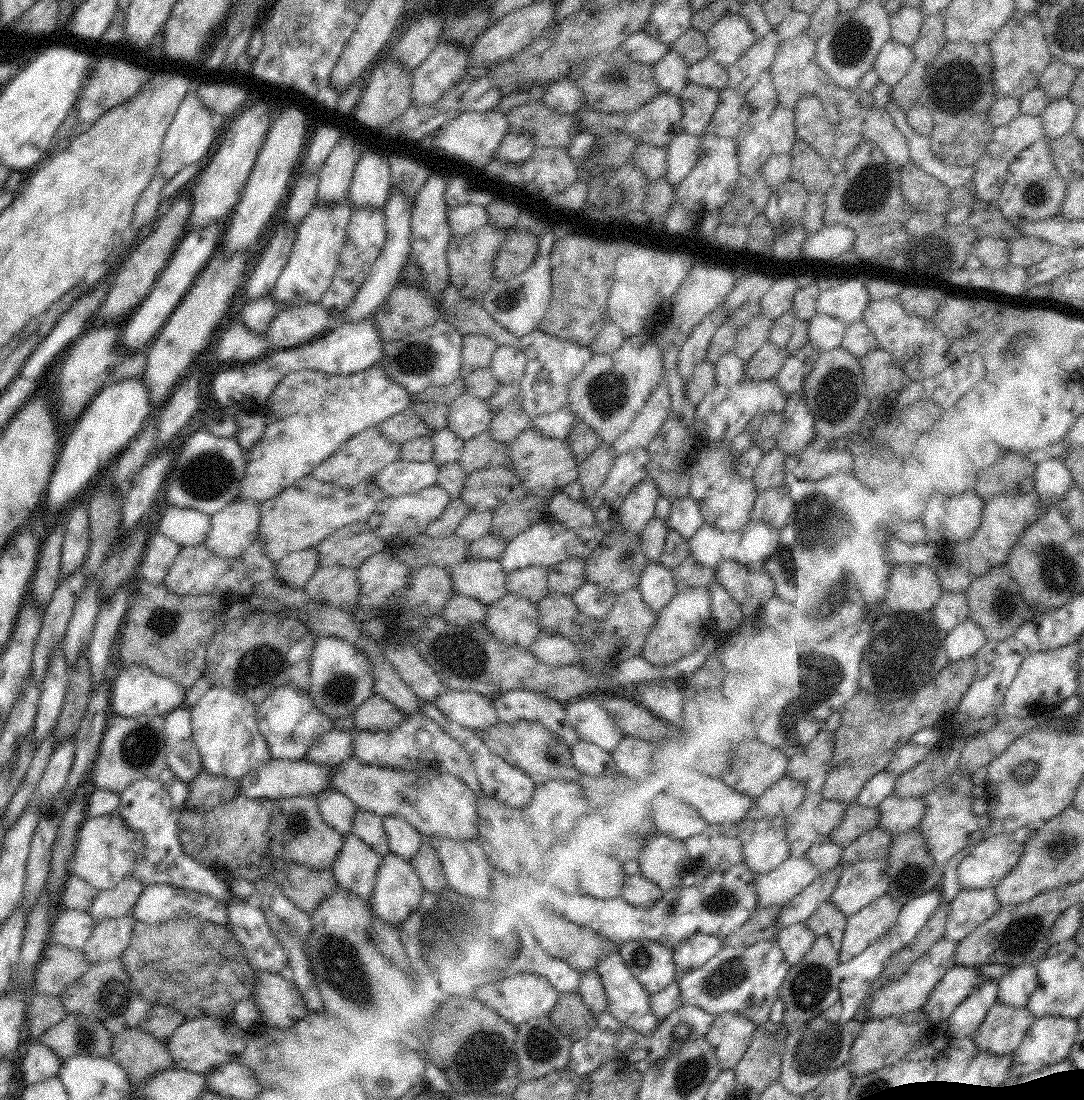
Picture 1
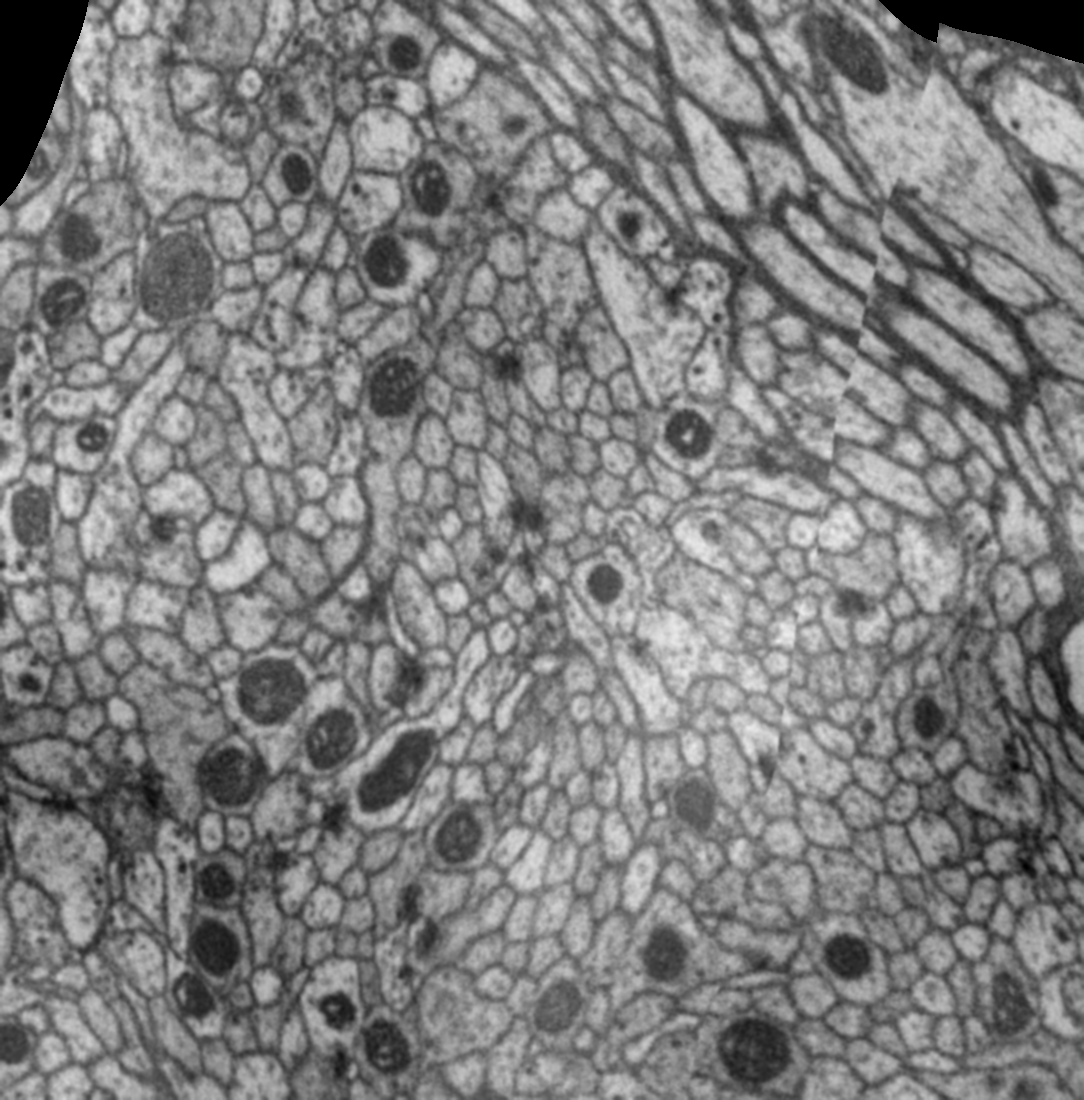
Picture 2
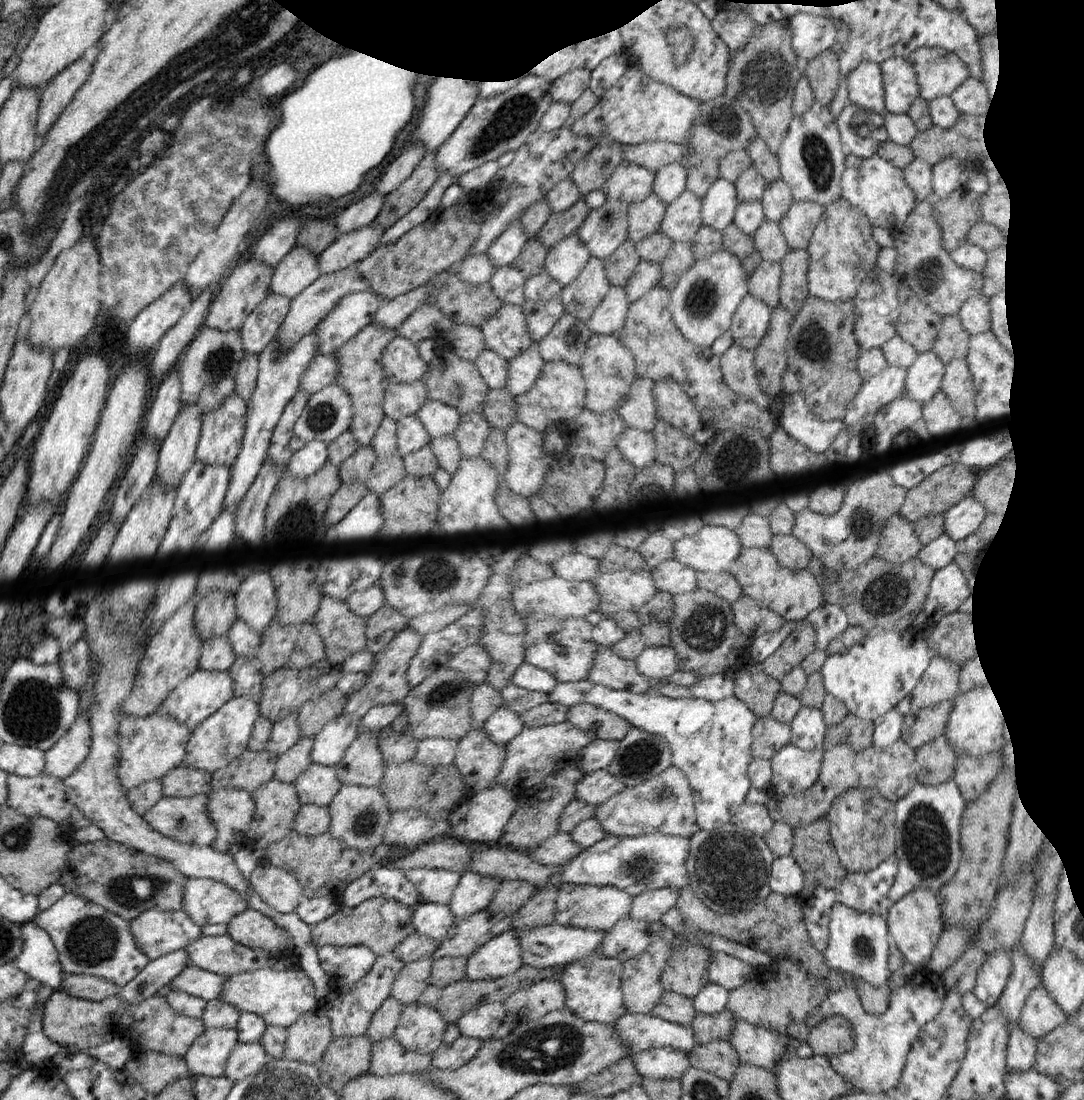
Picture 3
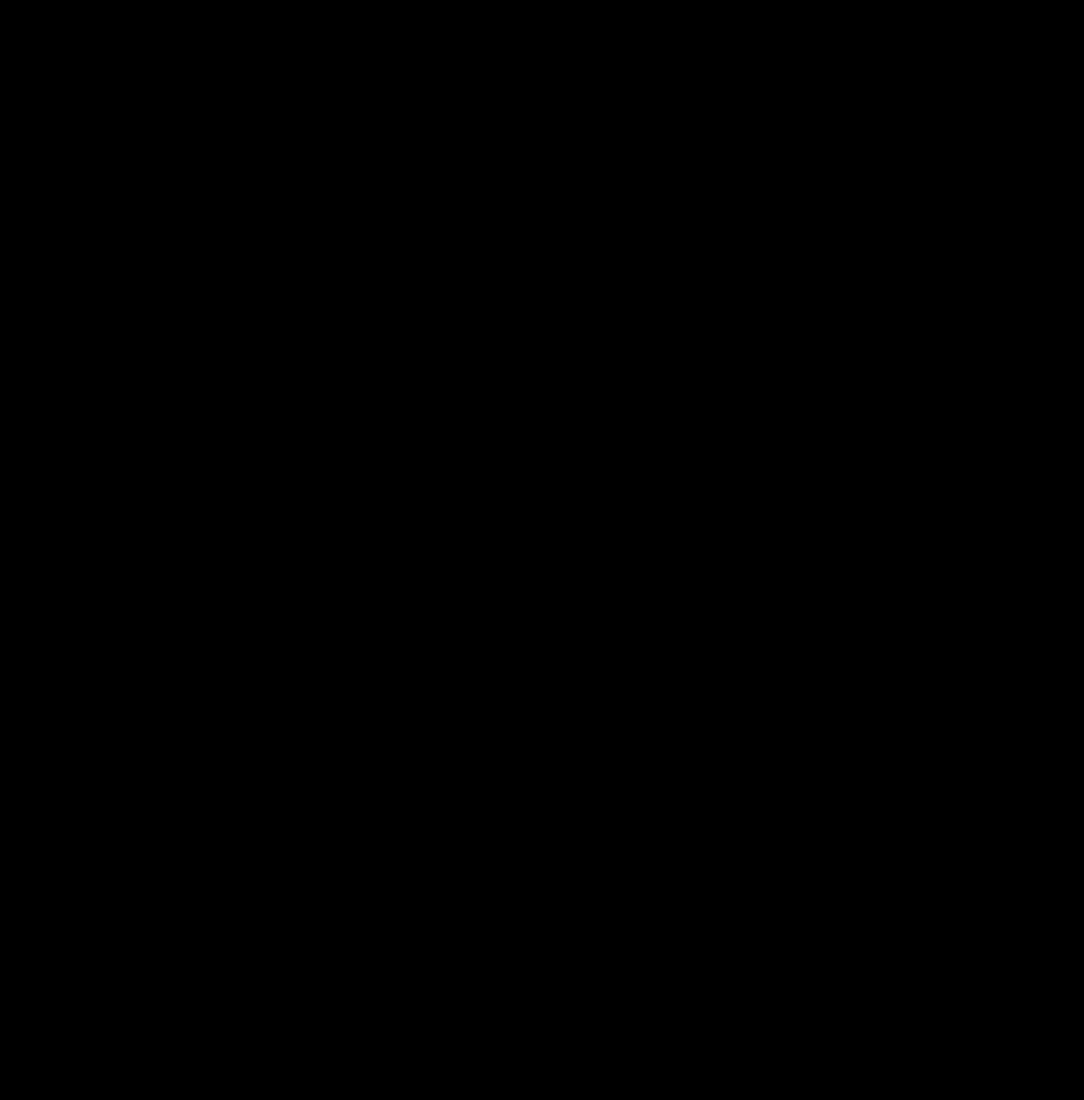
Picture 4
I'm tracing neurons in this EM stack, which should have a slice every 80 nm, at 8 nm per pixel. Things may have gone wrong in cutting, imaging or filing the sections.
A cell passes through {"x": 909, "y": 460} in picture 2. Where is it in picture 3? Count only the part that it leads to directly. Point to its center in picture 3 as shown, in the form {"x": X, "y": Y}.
{"x": 222, "y": 433}

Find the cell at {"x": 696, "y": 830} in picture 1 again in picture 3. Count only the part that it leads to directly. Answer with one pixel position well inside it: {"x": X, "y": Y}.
{"x": 498, "y": 959}

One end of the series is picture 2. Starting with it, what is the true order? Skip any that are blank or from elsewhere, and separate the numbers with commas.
2, 1, 3

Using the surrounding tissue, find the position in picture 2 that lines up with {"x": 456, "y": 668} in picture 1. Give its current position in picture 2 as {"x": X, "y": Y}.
{"x": 383, "y": 381}

